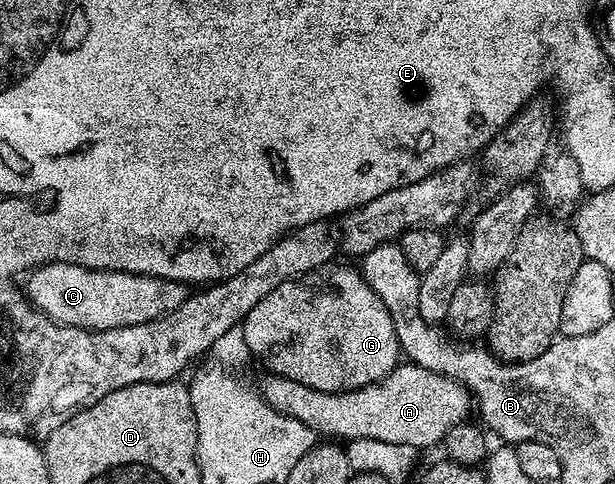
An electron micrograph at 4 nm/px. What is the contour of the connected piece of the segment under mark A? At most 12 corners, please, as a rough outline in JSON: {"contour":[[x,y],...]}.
{"contour":[[412,363],[341,393],[276,375],[261,398],[314,434],[440,446],[464,385]]}

